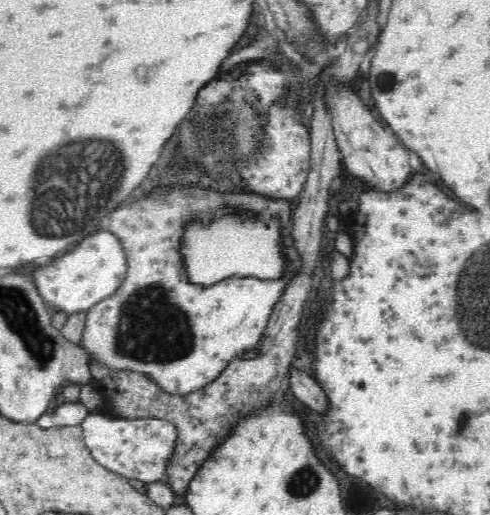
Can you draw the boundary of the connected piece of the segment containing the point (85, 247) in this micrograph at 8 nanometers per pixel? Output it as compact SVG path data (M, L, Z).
M99 231L85 237L61 259L37 269L29 279L35 281L39 295L51 311L71 314L86 312L99 301L113 295L126 281L126 253L120 239L109 231Z

